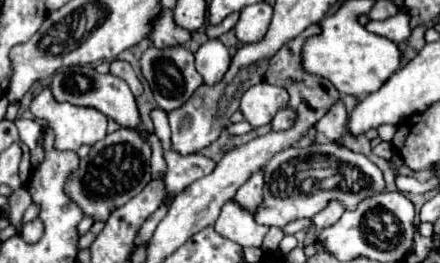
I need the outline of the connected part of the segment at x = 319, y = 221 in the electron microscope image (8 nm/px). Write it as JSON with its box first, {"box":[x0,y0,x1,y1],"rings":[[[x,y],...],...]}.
{"box":[313,200,345,228],"rings":[[[331,200],[331,202],[313,218],[315,228],[325,228],[327,224],[335,224],[335,220],[339,220],[339,216],[343,214],[343,210],[345,210],[345,206],[343,206],[341,202]]]}

